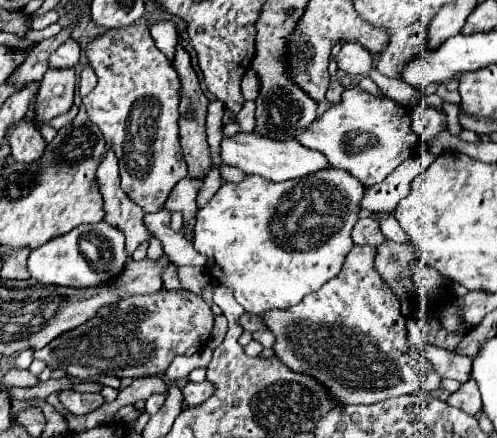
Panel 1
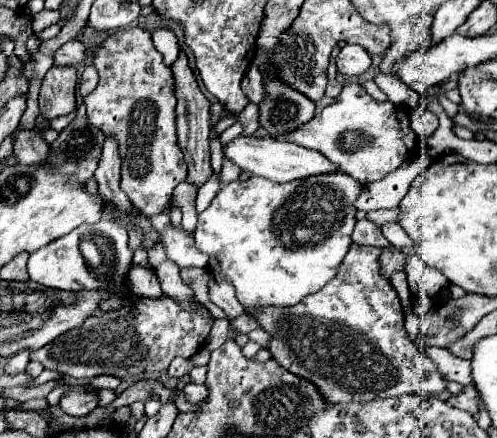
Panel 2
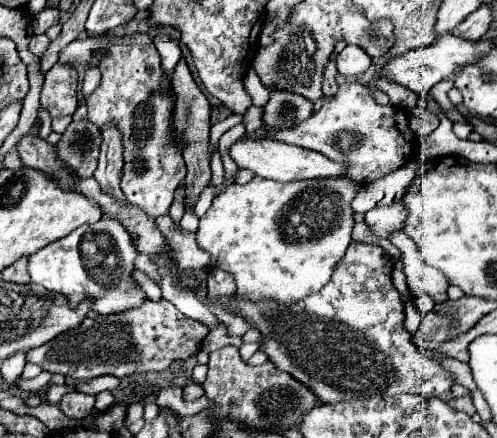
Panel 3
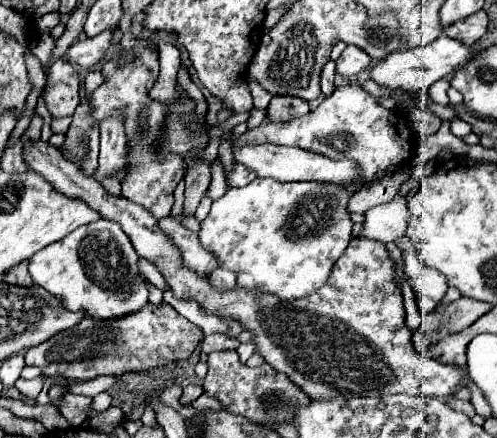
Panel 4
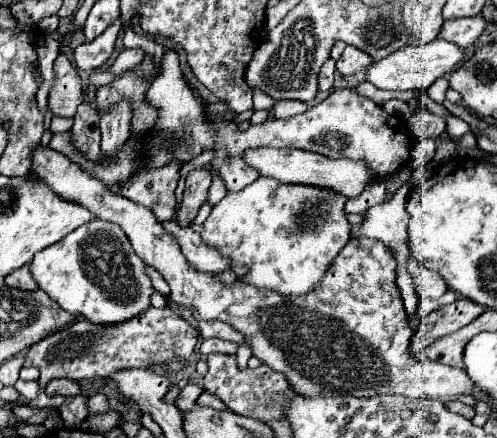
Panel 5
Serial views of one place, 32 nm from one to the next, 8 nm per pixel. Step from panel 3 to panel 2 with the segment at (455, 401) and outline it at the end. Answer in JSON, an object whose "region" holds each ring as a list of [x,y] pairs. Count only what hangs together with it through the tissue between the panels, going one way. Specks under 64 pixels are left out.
{"region":[[[474,384],[464,386],[464,390],[460,394],[454,394],[448,398],[448,404],[452,404],[454,408],[466,410],[468,414],[476,414],[478,412],[478,392]]]}

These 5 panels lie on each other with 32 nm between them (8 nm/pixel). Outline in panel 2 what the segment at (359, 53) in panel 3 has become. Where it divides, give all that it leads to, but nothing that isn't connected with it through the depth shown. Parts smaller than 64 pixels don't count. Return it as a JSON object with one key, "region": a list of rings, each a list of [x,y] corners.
{"region":[[[346,44],[336,56],[336,64],[338,64],[338,72],[348,76],[358,76],[368,72],[368,68],[372,66],[372,58],[358,44]]]}

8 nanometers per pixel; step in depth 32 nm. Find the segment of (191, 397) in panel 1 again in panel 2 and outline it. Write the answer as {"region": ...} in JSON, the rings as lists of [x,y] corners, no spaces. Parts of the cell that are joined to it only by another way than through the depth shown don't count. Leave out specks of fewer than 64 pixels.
{"region":[[[188,382],[184,386],[184,398],[192,404],[199,403],[208,397],[208,389],[206,384],[194,384],[194,382]]]}

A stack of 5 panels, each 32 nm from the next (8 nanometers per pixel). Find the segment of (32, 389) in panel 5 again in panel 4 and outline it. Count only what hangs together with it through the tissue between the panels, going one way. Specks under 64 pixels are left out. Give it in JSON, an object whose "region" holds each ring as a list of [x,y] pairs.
{"region":[[[43,375],[31,380],[24,380],[20,377],[15,382],[15,386],[23,395],[35,399],[41,392],[44,382],[45,378]]]}

